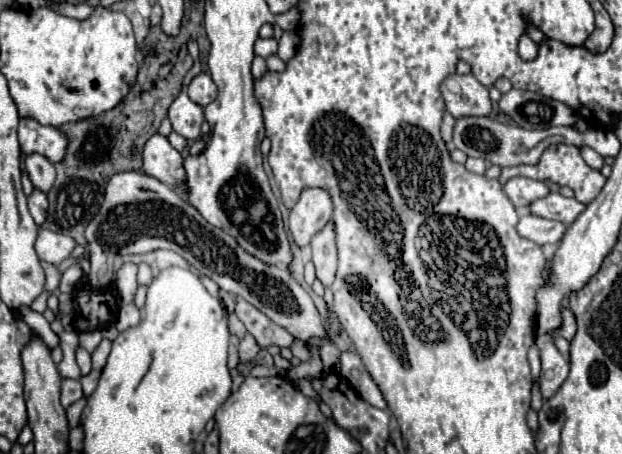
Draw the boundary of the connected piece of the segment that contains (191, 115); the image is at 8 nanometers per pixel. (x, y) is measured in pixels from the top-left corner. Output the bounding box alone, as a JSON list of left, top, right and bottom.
[169,92,203,142]

